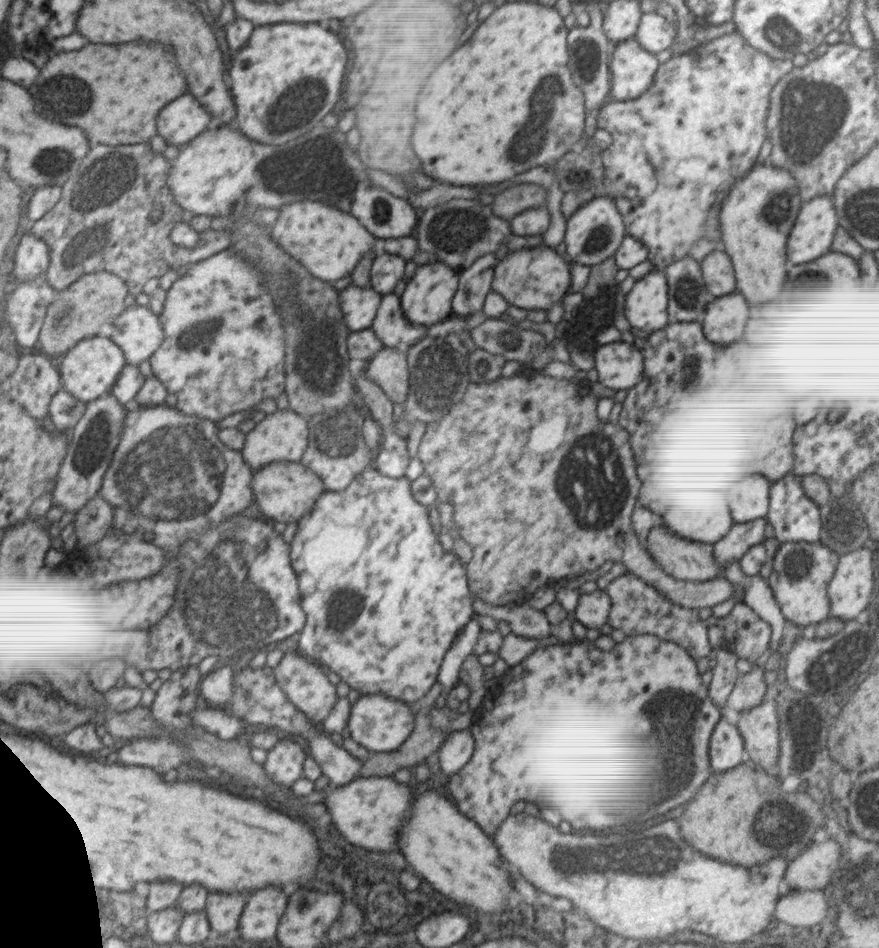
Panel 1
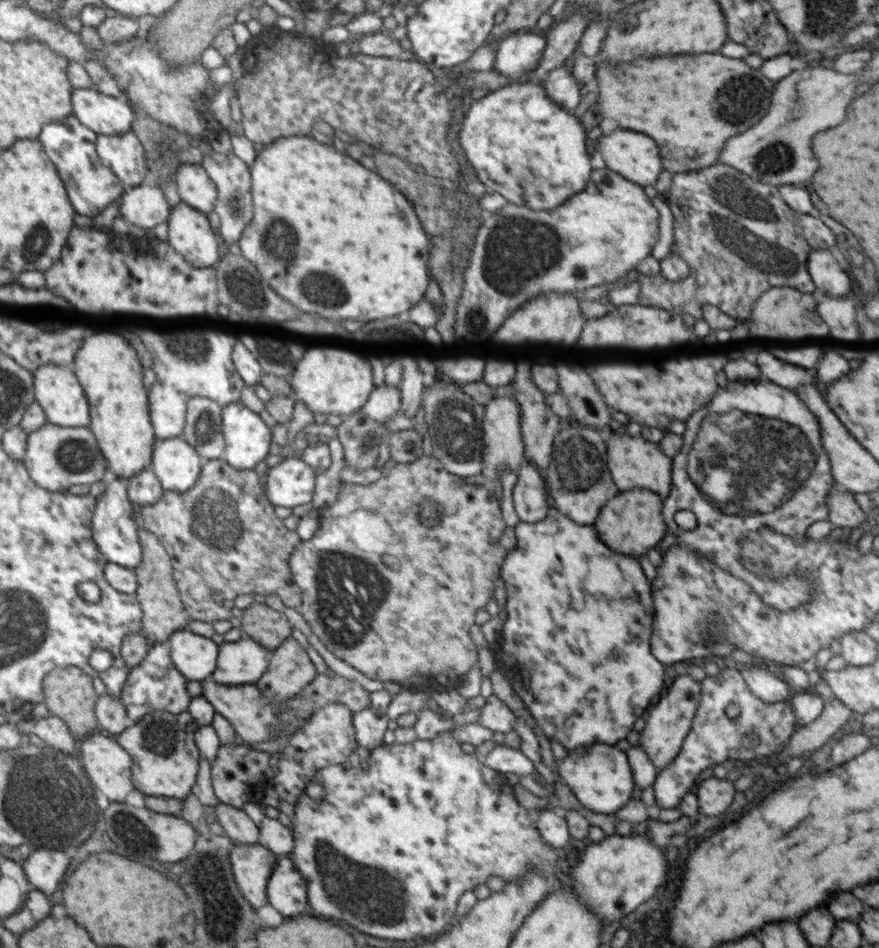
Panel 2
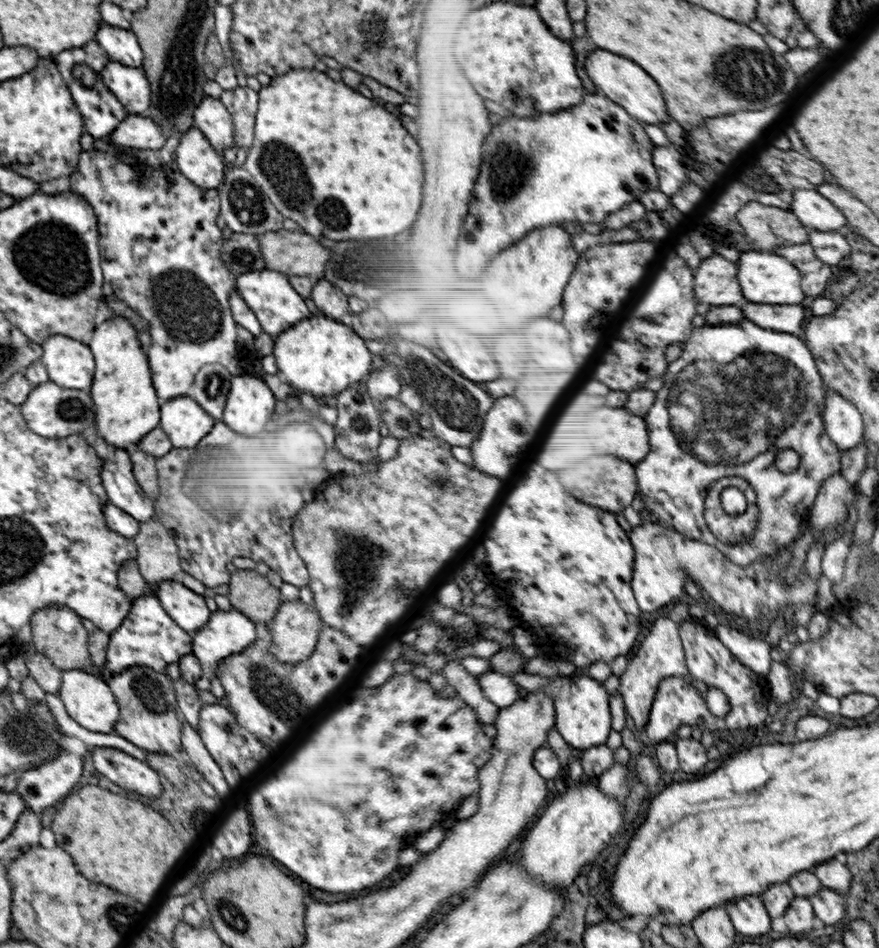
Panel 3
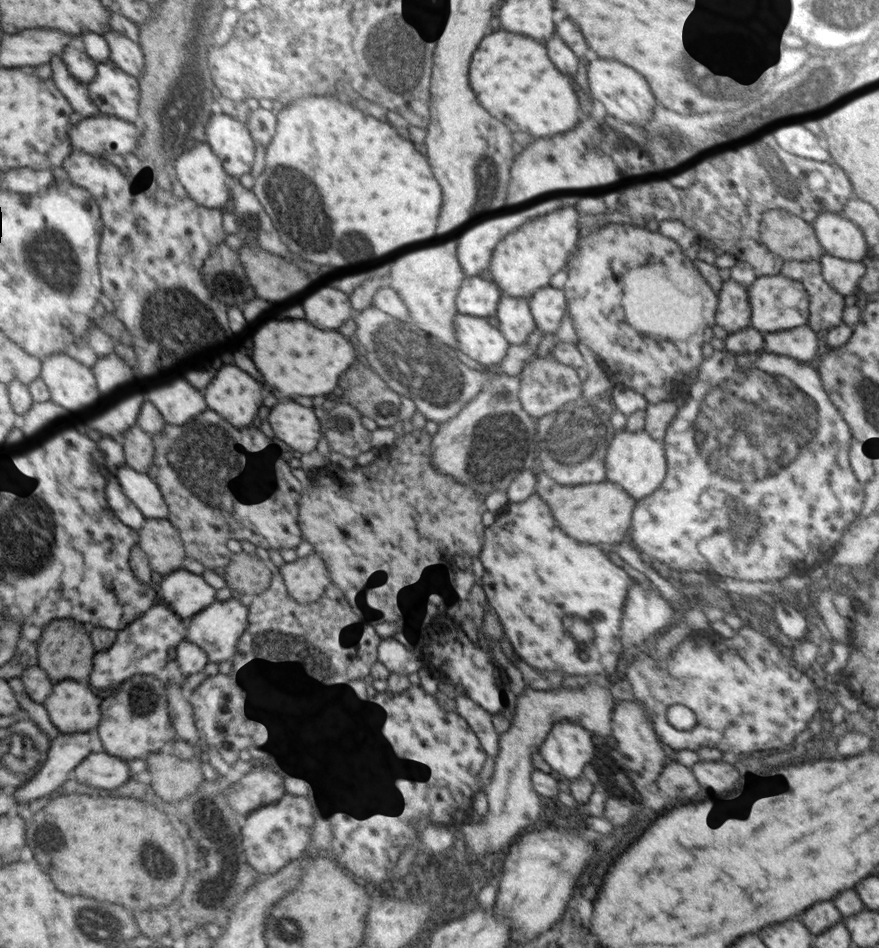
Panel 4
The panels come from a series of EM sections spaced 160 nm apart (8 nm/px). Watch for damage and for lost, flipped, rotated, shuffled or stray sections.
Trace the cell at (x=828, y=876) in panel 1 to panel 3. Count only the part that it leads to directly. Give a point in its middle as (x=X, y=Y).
(x=202, y=947)

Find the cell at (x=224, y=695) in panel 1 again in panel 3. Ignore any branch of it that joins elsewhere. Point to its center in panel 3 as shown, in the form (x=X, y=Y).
(x=756, y=654)

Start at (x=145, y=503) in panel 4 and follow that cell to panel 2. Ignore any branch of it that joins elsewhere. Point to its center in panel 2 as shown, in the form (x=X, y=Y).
(x=115, y=533)

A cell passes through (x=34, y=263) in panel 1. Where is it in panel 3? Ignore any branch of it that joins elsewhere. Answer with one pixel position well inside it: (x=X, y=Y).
(x=816, y=212)

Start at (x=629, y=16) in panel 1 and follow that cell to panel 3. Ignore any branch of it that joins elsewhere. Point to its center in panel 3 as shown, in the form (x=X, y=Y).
(x=213, y=120)

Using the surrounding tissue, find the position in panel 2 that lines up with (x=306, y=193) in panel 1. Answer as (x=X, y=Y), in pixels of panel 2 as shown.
(x=539, y=273)

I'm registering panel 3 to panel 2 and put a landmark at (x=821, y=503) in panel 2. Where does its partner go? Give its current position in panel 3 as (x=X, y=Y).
(x=798, y=457)

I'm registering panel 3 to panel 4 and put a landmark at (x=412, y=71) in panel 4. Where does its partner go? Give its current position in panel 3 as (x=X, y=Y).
(x=395, y=45)

